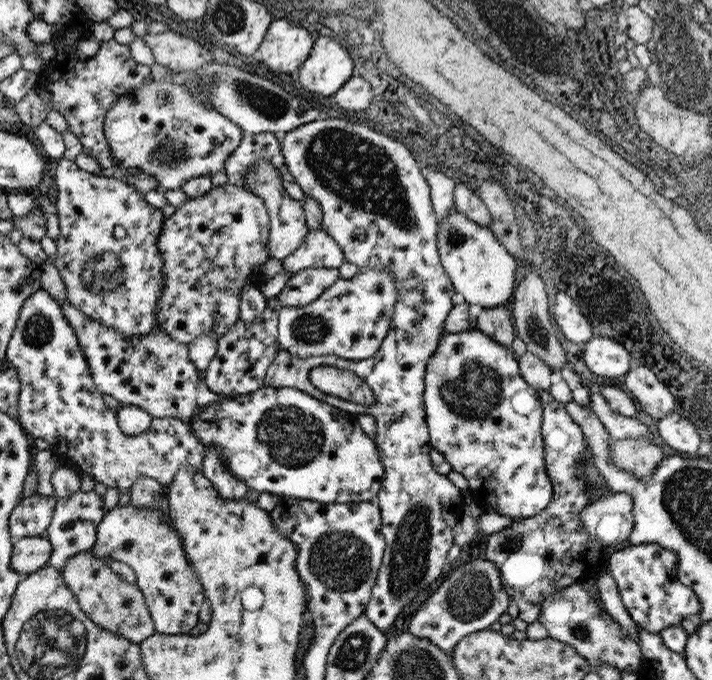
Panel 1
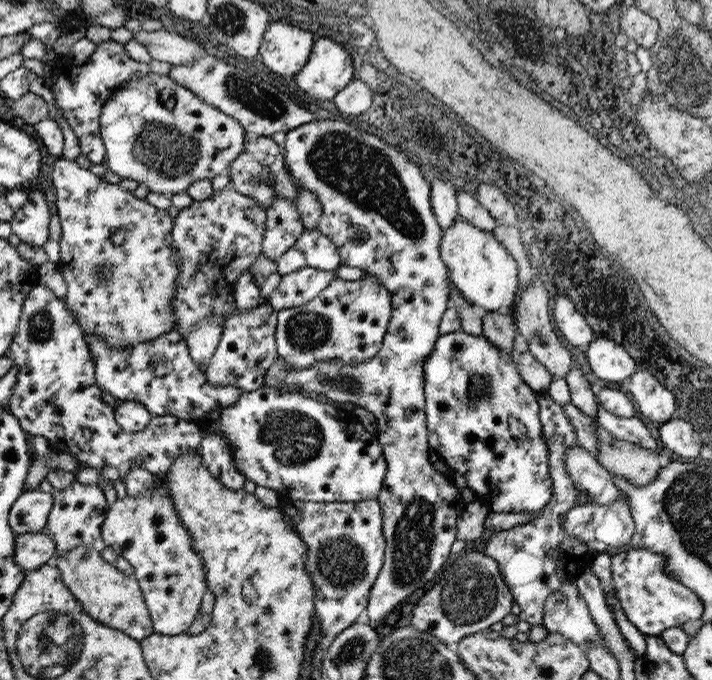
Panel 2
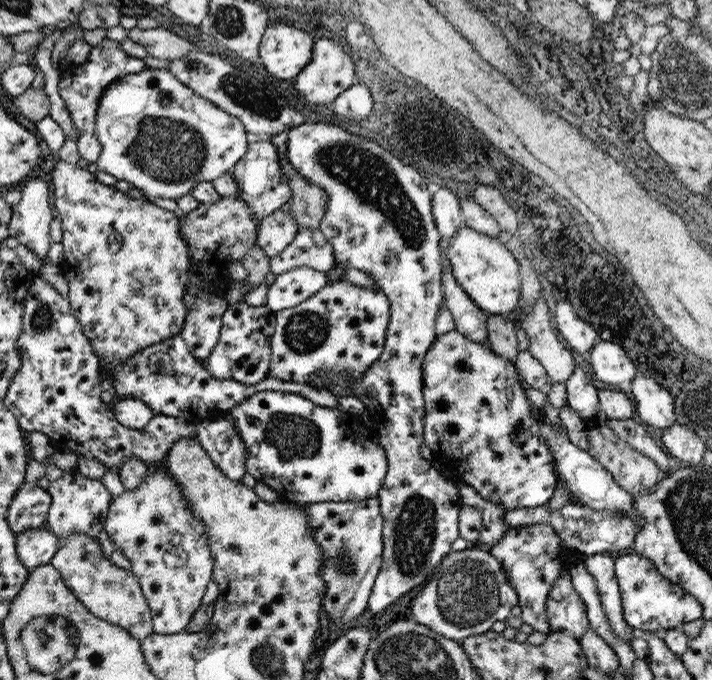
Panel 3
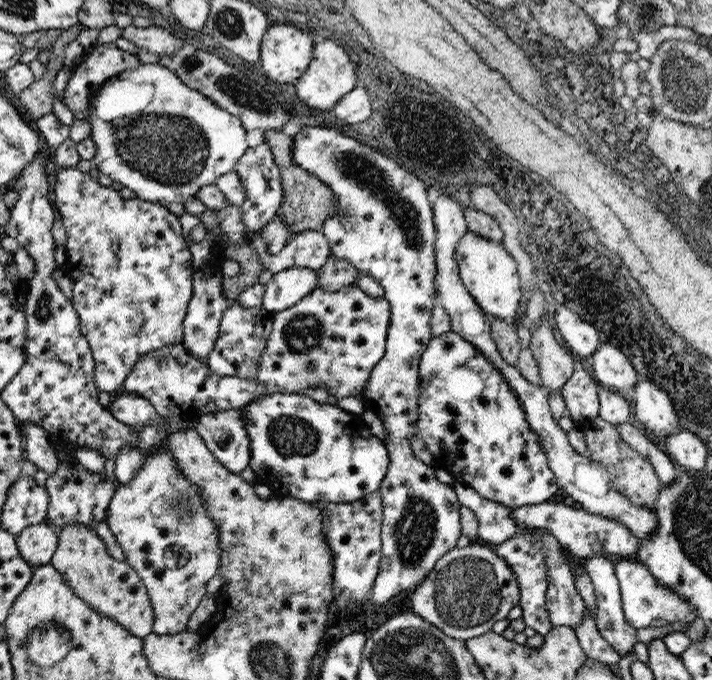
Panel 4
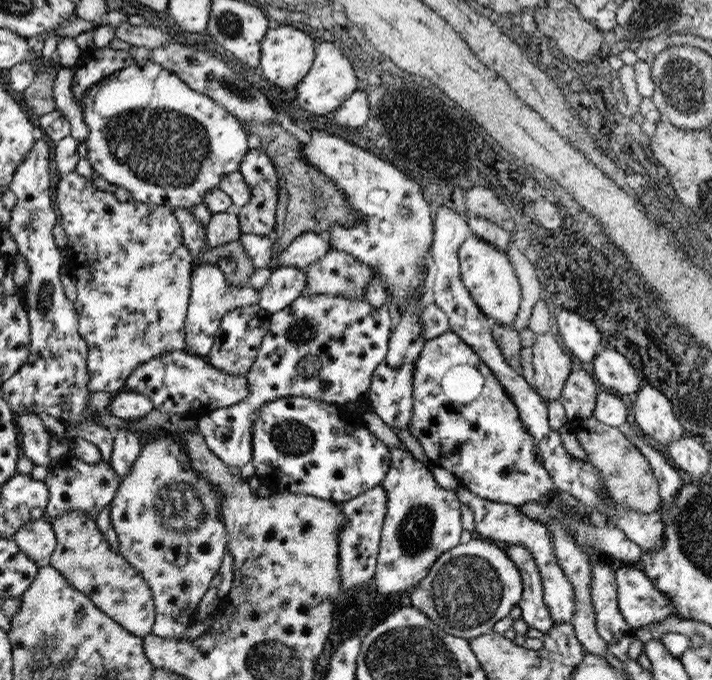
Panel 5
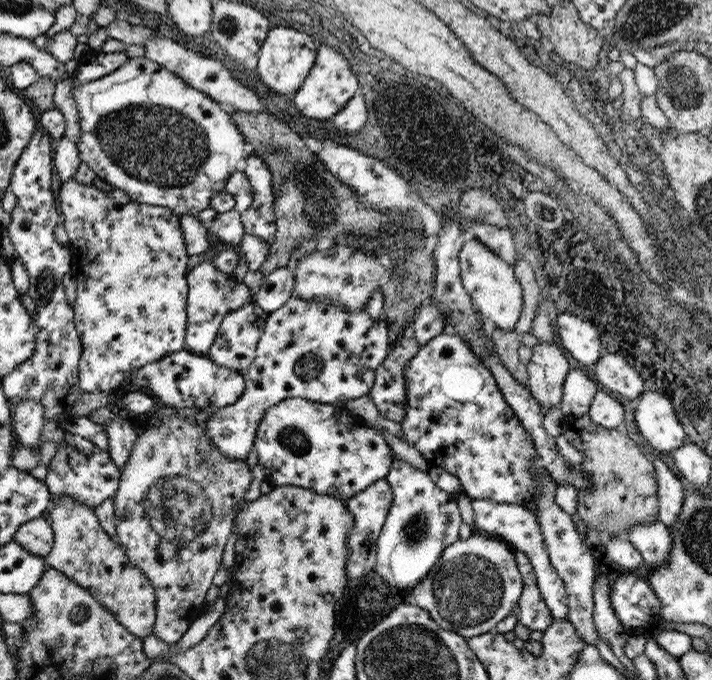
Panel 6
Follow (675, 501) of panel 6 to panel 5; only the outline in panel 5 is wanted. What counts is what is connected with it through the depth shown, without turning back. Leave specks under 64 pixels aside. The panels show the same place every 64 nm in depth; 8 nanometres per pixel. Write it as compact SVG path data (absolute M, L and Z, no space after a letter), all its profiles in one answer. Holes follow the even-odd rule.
M625 430L625 436L635 444L635 448L639 448L639 452L643 456L647 456L647 460L651 462L651 468L655 470L655 476L659 480L659 496L661 496L661 508L667 510L671 508L671 502L673 498L677 496L677 492L681 490L681 480L677 476L677 470L673 470L667 460L657 452L653 450L651 446L647 446L639 436L635 436L633 430Z

